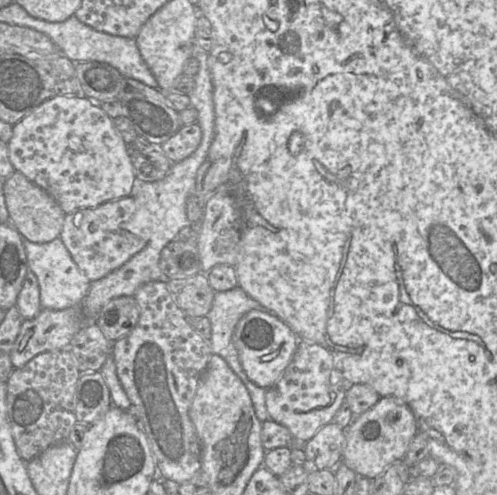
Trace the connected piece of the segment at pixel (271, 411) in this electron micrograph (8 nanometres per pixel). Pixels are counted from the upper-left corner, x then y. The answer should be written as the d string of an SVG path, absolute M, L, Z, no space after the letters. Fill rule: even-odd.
M300 341L280 378L266 389L266 408L271 420L291 432L294 443L304 444L333 418L345 402L349 382L340 362L326 347L309 341Z

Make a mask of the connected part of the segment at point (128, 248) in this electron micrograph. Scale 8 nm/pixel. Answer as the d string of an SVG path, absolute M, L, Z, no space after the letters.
M127 195L95 207L80 208L65 214L59 238L89 281L98 280L122 266L145 246L145 240L127 229L127 222L134 211L135 201Z

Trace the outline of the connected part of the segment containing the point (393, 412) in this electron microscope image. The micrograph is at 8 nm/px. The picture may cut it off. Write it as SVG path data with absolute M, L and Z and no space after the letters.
M392 396L382 397L372 408L354 416L345 428L342 462L359 477L374 479L394 462L402 461L418 431L415 414L406 402Z

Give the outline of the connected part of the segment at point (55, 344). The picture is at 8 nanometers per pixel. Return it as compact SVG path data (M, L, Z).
M80 305L63 310L41 309L35 318L23 321L10 350L12 366L14 369L21 368L40 353L67 349L84 325Z

